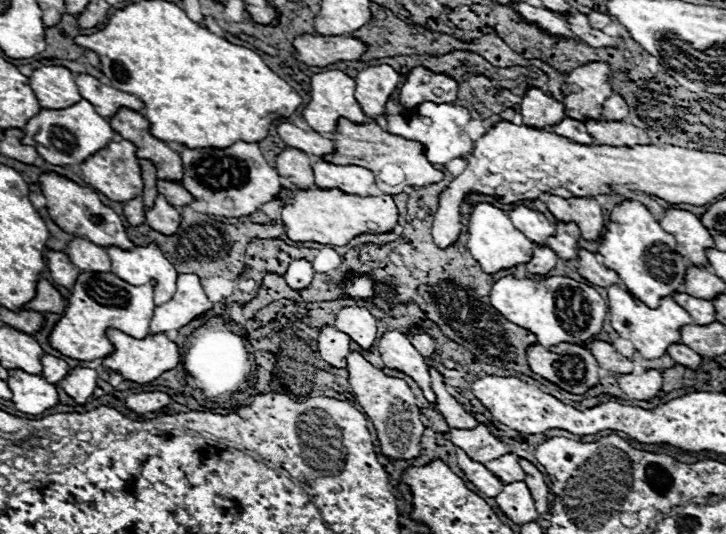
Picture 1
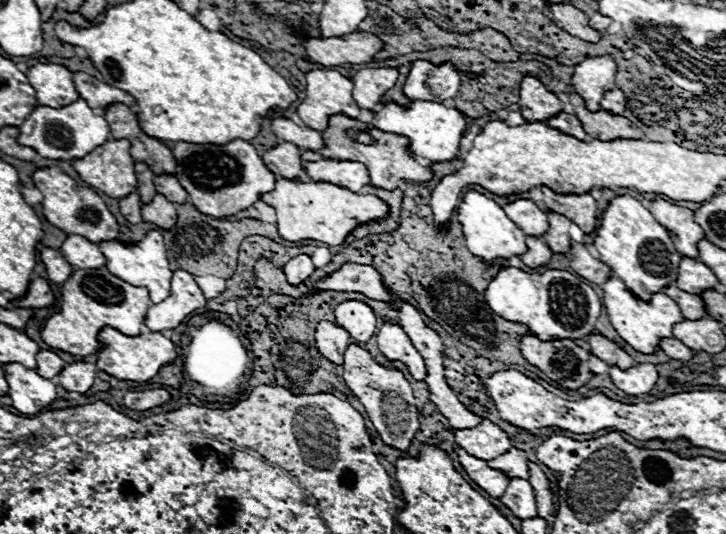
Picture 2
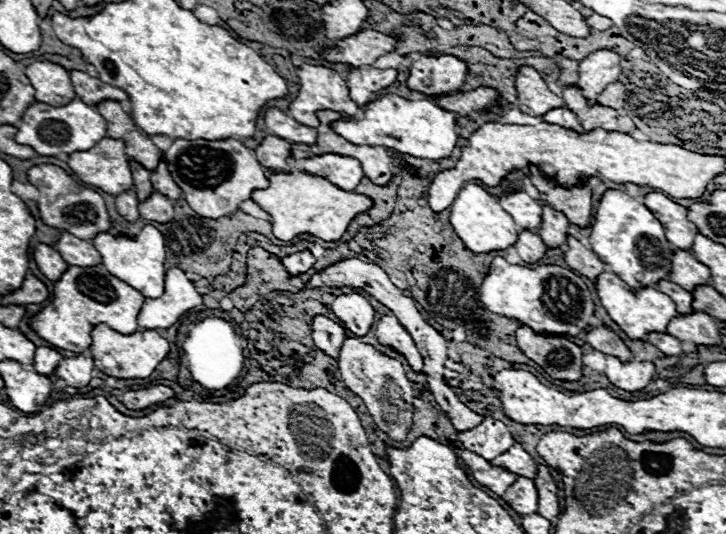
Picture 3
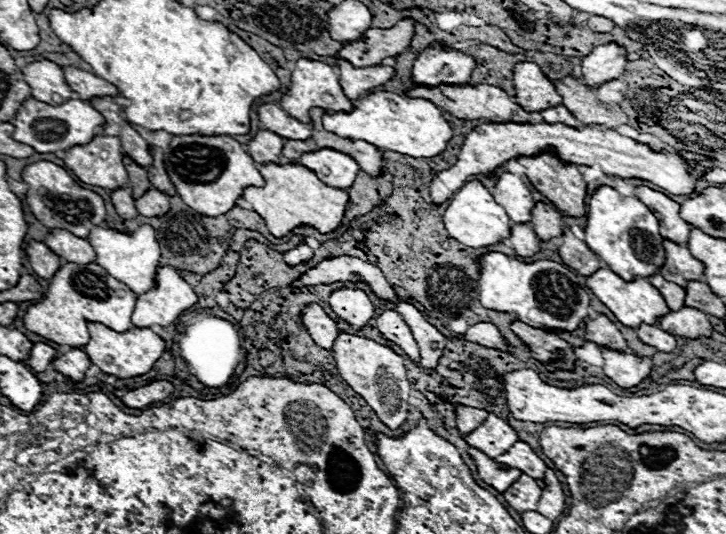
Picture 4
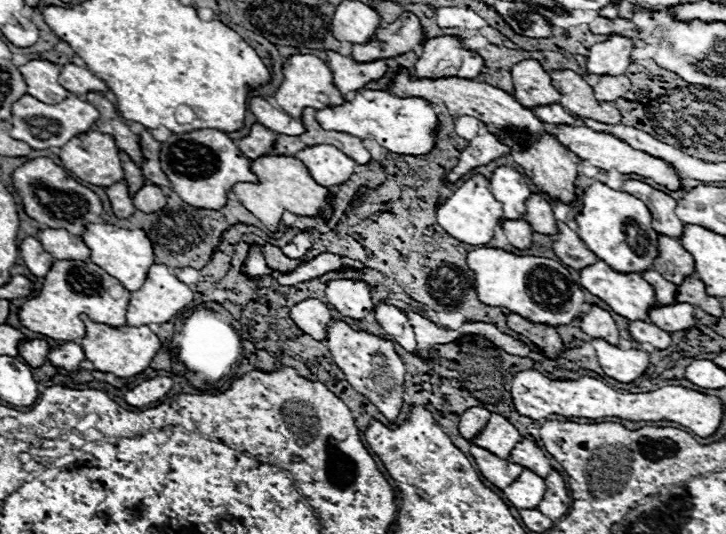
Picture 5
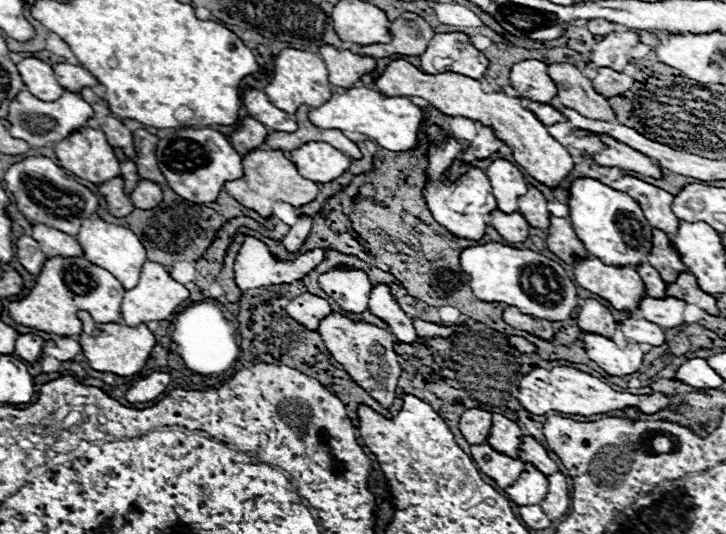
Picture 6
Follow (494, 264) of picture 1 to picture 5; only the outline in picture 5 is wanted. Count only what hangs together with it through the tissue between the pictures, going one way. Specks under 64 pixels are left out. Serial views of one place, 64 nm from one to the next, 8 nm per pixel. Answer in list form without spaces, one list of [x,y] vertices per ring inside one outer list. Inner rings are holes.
[[[472,174],[472,178],[462,182],[460,188],[450,198],[436,204],[438,224],[456,240],[474,246],[486,244],[494,236],[494,228],[500,226],[502,218],[504,218],[502,204],[492,196],[490,182],[482,174]]]

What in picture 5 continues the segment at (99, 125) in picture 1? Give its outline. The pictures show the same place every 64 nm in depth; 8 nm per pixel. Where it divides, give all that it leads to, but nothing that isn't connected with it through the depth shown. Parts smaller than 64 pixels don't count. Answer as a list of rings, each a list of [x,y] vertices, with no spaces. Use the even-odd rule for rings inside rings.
[[[26,94],[12,108],[10,136],[14,136],[14,140],[22,140],[22,142],[26,142],[26,144],[30,144],[32,148],[38,148],[38,150],[52,148],[52,146],[60,148],[70,138],[82,136],[84,132],[92,130],[96,120],[98,120],[98,110],[92,104],[88,104],[86,100],[82,100],[74,94],[70,94],[68,98],[64,98],[58,104],[44,104],[44,102],[36,100],[34,96]]]

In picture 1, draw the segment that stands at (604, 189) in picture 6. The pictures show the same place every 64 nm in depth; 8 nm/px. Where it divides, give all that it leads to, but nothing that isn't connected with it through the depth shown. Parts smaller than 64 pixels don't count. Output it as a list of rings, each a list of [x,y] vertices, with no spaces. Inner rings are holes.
[[[636,200],[618,202],[612,208],[610,218],[606,220],[606,230],[600,238],[598,252],[602,254],[602,264],[618,272],[630,294],[650,308],[656,308],[660,298],[670,296],[672,292],[682,292],[688,260],[676,252],[674,238],[662,230],[652,212]]]

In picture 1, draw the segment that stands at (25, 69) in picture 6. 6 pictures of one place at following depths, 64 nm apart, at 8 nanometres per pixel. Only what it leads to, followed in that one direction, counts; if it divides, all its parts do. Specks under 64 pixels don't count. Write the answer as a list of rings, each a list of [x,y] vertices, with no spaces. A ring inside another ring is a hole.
[[[64,66],[36,68],[30,76],[30,88],[34,90],[42,108],[60,110],[82,100],[74,82],[74,72]]]

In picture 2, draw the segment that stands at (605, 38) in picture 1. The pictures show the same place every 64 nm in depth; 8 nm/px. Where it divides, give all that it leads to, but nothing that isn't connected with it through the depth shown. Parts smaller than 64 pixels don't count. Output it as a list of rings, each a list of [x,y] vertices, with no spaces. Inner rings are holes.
[[[546,4],[548,12],[552,14],[554,22],[568,32],[570,36],[578,36],[580,40],[600,40],[600,34],[588,26],[588,16],[584,16],[578,8],[570,4]]]

